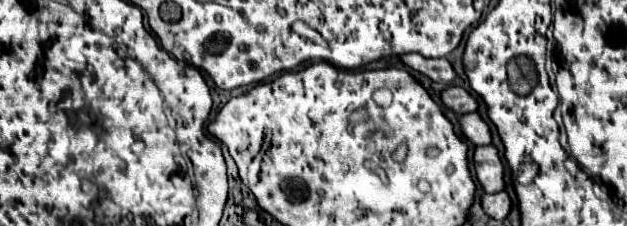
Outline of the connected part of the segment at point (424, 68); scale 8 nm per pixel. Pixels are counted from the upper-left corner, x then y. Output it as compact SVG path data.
M407 53L401 55L403 63L407 63L409 67L413 67L415 71L421 71L423 75L427 75L431 81L435 83L453 83L457 73L453 69L453 65L443 57L443 59L429 59L429 57L421 57L419 53Z

